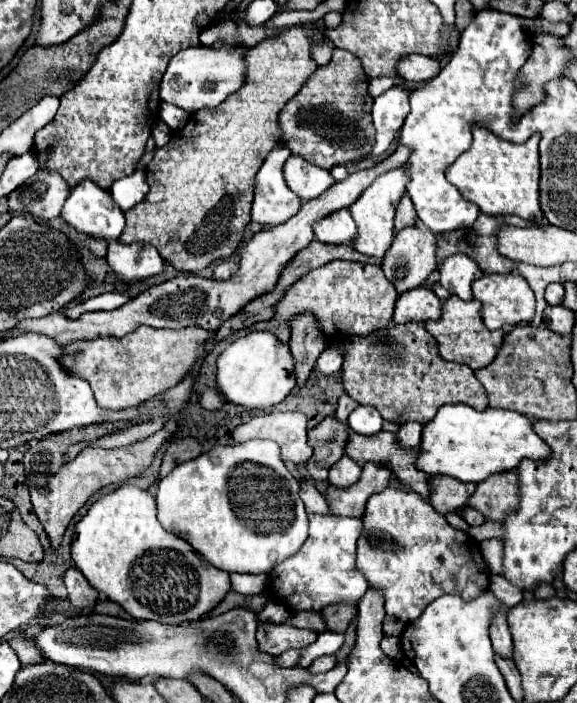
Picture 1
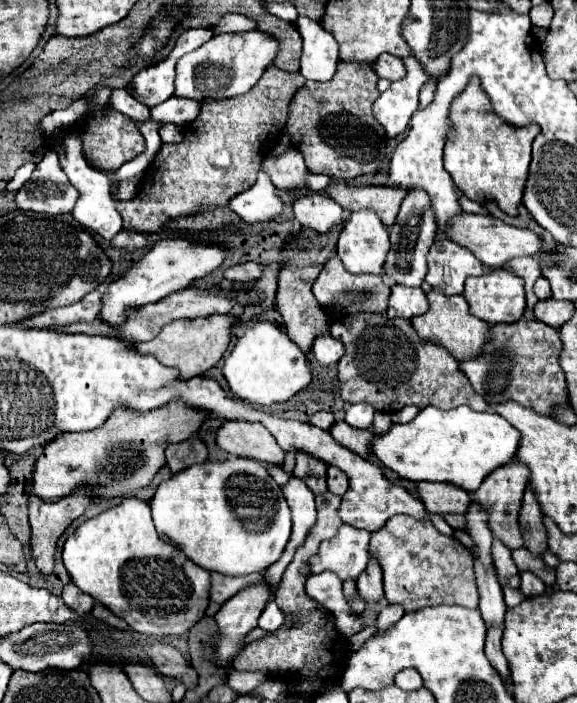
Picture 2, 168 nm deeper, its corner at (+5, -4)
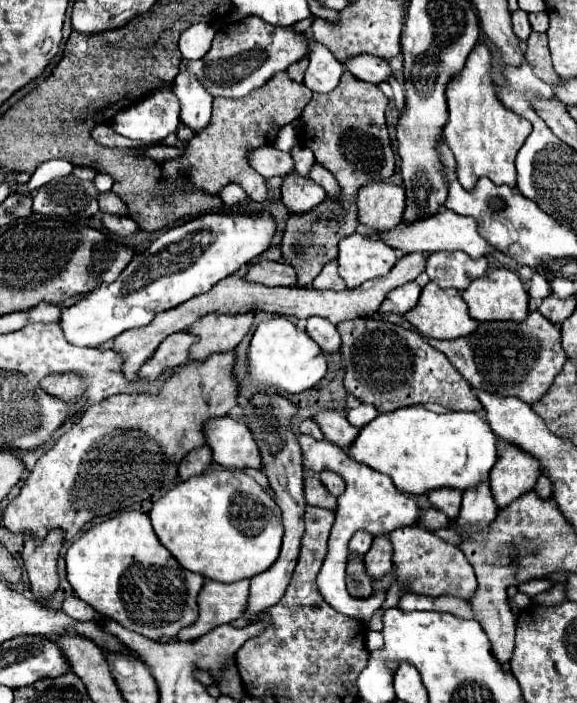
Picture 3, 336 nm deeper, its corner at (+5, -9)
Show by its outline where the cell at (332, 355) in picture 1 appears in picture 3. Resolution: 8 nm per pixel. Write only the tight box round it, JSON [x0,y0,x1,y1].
[307,317,341,353]

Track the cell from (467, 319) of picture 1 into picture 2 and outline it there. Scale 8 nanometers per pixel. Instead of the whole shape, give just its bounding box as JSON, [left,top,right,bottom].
[411,288,489,362]

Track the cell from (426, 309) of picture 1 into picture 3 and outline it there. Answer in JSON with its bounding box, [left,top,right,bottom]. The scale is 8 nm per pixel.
[379,281,421,315]

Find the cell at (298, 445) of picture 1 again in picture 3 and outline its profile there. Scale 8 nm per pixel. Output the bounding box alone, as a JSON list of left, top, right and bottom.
[203,417,261,469]

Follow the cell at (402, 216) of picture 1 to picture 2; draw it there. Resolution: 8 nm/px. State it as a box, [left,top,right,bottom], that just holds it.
[329,182,407,228]

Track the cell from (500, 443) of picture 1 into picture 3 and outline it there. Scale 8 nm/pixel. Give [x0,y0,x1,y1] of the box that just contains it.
[347,405,497,495]

